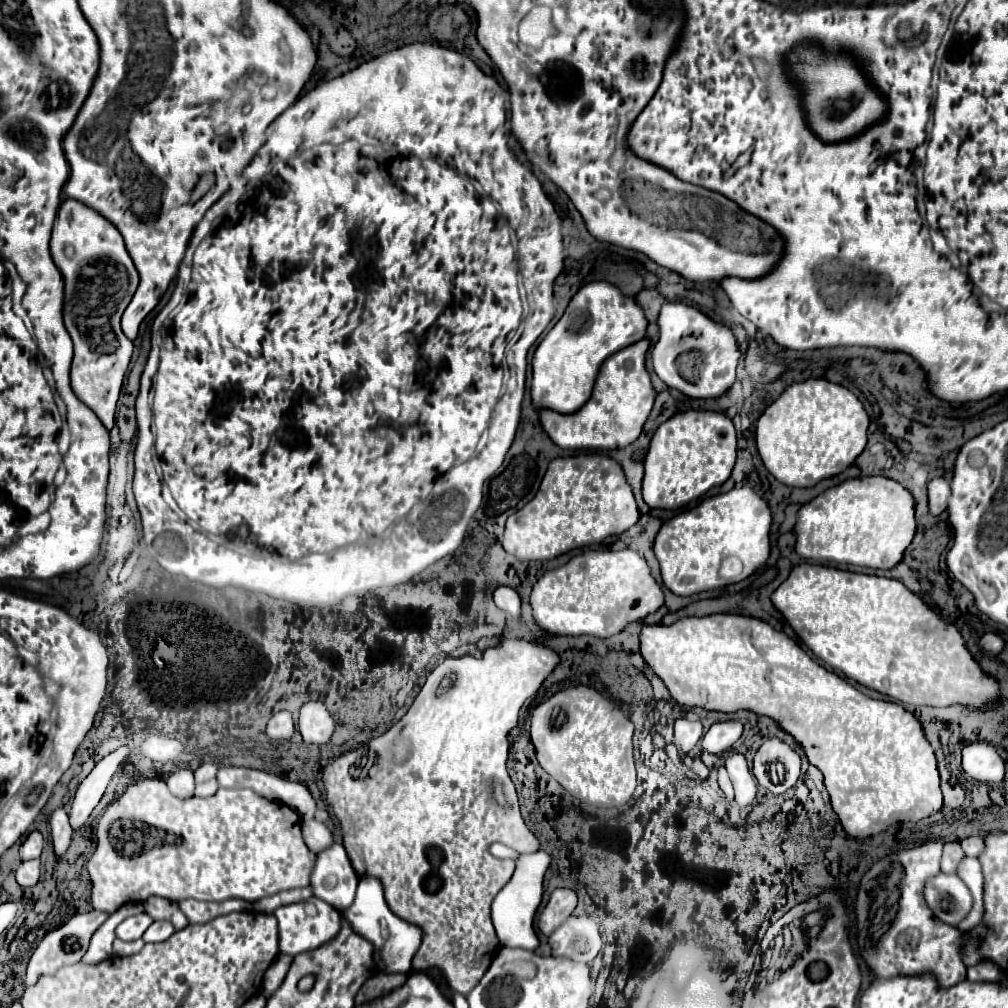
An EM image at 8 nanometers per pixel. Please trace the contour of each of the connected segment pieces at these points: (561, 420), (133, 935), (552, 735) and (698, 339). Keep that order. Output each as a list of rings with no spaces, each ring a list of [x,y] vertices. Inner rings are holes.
[[[644,338],[610,356],[600,368],[592,398],[576,414],[564,416],[558,412],[538,412],[546,434],[560,448],[566,450],[580,450],[580,448],[616,450],[632,444],[640,436],[642,426],[648,420],[656,400],[656,390],[652,388],[650,374],[646,372],[644,366],[648,346],[650,342]]]
[[[136,914],[126,918],[118,928],[116,928],[116,936],[124,942],[132,942],[142,938],[142,934],[146,932],[146,928],[152,924],[152,918],[148,914]]]
[[[590,686],[566,688],[542,702],[530,718],[530,736],[540,766],[572,796],[592,806],[622,806],[636,788],[632,756],[634,724]]]
[[[666,302],[658,316],[658,342],[652,346],[652,364],[658,378],[690,398],[718,398],[736,380],[740,350],[730,328],[716,324],[682,302]]]

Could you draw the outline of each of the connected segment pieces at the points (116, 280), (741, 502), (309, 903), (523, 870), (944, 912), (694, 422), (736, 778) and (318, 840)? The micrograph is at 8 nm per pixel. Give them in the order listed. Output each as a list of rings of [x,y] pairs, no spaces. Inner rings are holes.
[[[70,198],[58,208],[50,252],[66,282],[64,324],[74,342],[72,390],[112,430],[116,402],[132,356],[132,342],[120,330],[120,316],[138,288],[138,272],[116,226],[86,204]],[[66,248],[72,248],[72,256],[66,254]]]
[[[748,486],[703,499],[698,506],[664,522],[656,536],[654,552],[660,562],[664,586],[678,596],[690,596],[748,578],[770,556],[770,528],[772,512],[766,500]],[[728,556],[742,562],[742,572],[736,576],[738,580],[726,580],[718,574],[722,560]]]
[[[308,898],[304,902],[296,902],[296,904],[288,904],[288,906],[280,906],[276,912],[278,918],[278,932],[280,932],[280,954],[286,954],[290,958],[304,954],[304,952],[312,952],[324,944],[328,944],[332,938],[338,936],[340,928],[342,928],[342,914],[338,910],[334,910],[330,904],[318,900],[318,898]]]
[[[538,850],[534,854],[524,854],[518,858],[518,866],[514,870],[514,876],[510,882],[496,894],[490,906],[492,924],[496,930],[496,936],[500,940],[500,946],[504,948],[524,948],[524,950],[536,950],[538,936],[534,932],[534,914],[542,902],[544,892],[544,874],[550,866],[552,858],[544,850]]]
[[[944,872],[926,880],[924,900],[932,914],[950,926],[956,926],[972,906],[972,894],[968,886],[956,874]]]
[[[690,410],[690,412],[678,412],[670,420],[666,420],[652,436],[650,448],[644,458],[644,480],[642,480],[642,496],[644,502],[650,508],[662,508],[662,510],[678,510],[692,500],[698,500],[704,496],[710,488],[722,486],[734,468],[736,462],[736,430],[732,420],[726,414],[720,412],[708,412],[708,410]]]
[[[728,754],[726,760],[724,760],[724,766],[728,770],[728,776],[732,780],[732,786],[734,786],[734,792],[736,792],[736,804],[740,808],[746,808],[754,802],[756,798],[756,778],[754,774],[750,772],[748,764],[746,764],[746,758],[744,754]]]
[[[310,820],[310,822],[302,822],[302,834],[304,834],[304,842],[312,852],[324,850],[326,846],[330,846],[332,842],[332,834],[330,830],[318,822],[318,820]]]

